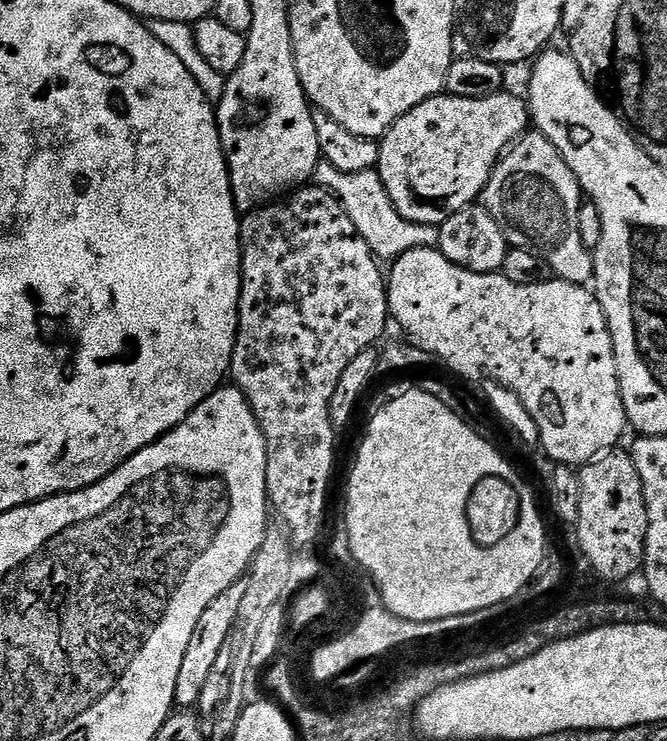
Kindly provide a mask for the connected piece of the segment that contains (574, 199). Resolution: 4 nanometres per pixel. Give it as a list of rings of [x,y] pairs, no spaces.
[[[529,130],[500,157],[496,169],[490,174],[488,185],[482,193],[482,206],[502,226],[509,245],[514,248],[525,248],[536,252],[552,267],[559,279],[571,284],[587,285],[596,271],[596,261],[591,247],[586,246],[580,233],[580,210],[582,193],[580,183],[566,166],[562,154],[548,139],[535,130]]]

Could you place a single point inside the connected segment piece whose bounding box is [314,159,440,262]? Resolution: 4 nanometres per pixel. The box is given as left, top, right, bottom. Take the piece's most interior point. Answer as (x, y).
(363, 195)

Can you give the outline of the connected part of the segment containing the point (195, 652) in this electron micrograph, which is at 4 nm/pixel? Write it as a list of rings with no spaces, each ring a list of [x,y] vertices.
[[[242,579],[232,584],[230,590],[222,590],[222,594],[218,594],[218,598],[214,598],[214,602],[206,606],[202,618],[198,618],[198,626],[194,626],[194,638],[190,638],[190,646],[186,646],[186,655],[182,658],[182,667],[178,669],[175,703],[177,709],[192,710],[199,705],[206,678],[210,678],[210,670],[214,670],[214,662],[218,662],[218,658],[225,655],[226,645],[233,635],[246,588],[247,579]]]

